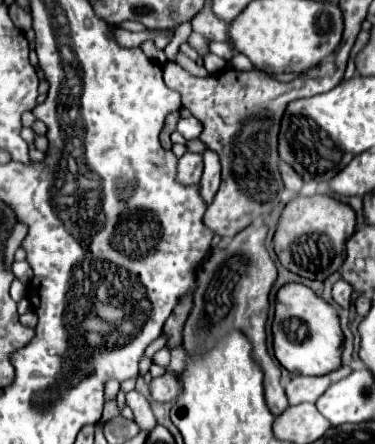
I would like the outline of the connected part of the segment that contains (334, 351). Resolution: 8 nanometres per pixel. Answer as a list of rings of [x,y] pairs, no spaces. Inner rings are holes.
[[[286,284],[276,292],[272,336],[276,360],[292,374],[322,376],[342,366],[340,354],[344,334],[340,330],[338,314],[326,300],[316,296],[304,284]]]

